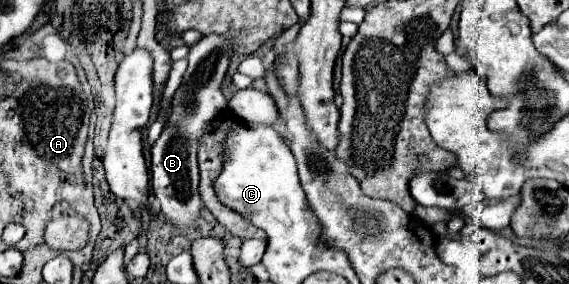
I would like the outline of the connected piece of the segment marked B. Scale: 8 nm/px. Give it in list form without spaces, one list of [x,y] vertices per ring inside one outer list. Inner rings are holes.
[[[218,34],[202,36],[194,46],[190,46],[188,70],[184,74],[182,86],[174,94],[168,128],[162,130],[152,148],[152,194],[160,202],[162,214],[172,222],[172,226],[180,230],[198,220],[202,210],[202,200],[198,194],[200,174],[196,160],[198,138],[202,136],[206,124],[228,104],[220,92],[220,84],[224,80],[230,56],[232,48],[228,40]]]

